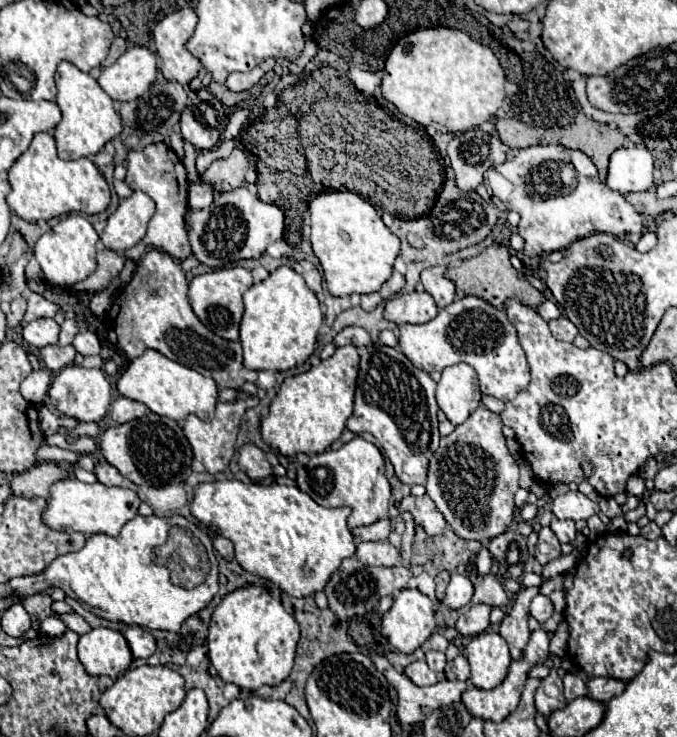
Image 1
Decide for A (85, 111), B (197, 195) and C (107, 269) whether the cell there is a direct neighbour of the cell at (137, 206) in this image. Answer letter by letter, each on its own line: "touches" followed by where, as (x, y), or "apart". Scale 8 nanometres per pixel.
A: apart
B: apart
C: touches (111, 249)

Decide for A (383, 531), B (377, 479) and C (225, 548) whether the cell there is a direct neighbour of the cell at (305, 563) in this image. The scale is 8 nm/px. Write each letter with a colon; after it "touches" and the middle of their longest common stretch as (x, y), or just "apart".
A: touches (352, 536)
B: touches (324, 506)
C: touches (230, 541)

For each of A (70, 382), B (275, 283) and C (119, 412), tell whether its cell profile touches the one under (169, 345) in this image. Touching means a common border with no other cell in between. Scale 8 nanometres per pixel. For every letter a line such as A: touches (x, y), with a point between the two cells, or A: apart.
A: apart
B: touches (242, 359)
C: apart

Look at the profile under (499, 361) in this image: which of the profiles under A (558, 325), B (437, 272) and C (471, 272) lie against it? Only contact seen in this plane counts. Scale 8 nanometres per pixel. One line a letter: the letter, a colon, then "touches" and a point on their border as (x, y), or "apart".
A: apart
B: touches (448, 304)
C: touches (482, 299)

